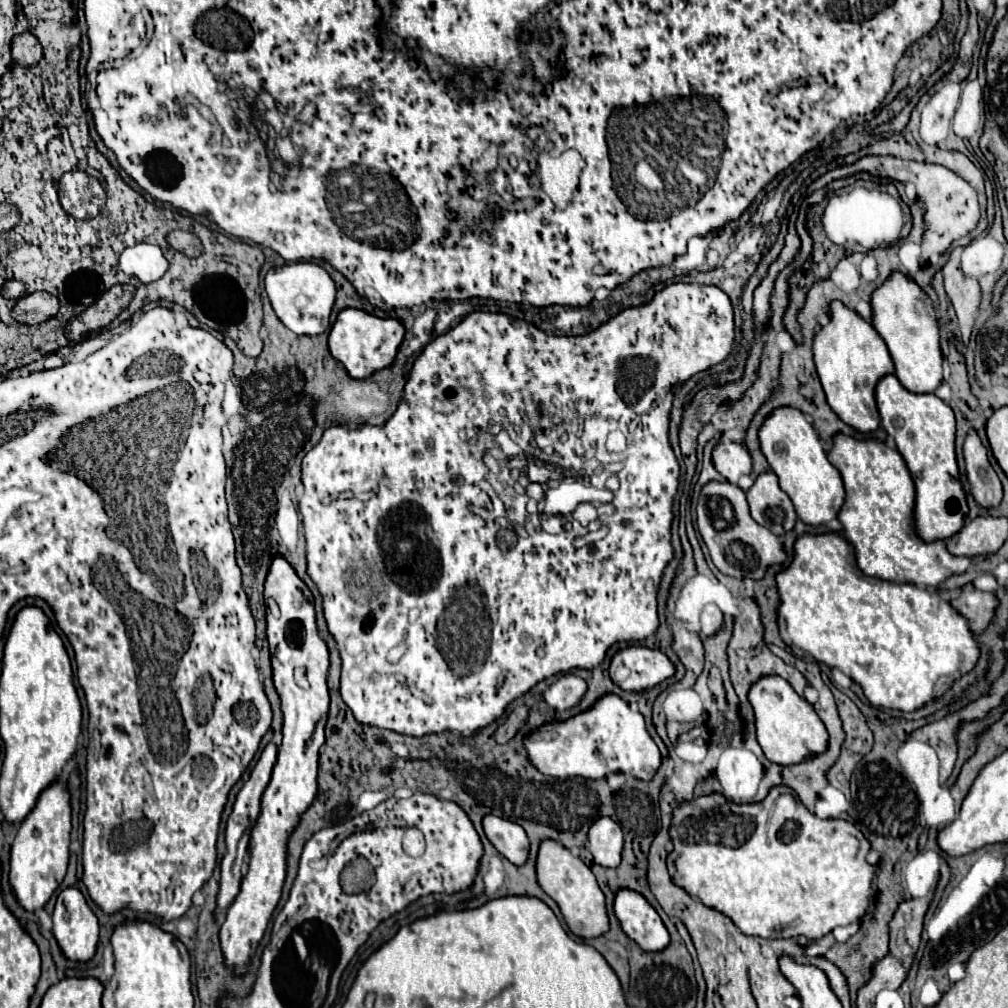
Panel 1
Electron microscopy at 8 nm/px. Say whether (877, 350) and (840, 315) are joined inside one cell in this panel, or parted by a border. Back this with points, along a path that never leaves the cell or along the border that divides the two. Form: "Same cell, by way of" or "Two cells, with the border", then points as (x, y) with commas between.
Same cell, by way of (858, 327)

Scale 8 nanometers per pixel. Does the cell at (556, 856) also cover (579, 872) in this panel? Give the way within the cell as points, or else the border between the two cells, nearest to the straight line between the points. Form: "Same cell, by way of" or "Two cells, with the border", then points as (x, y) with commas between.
Same cell, by way of (568, 863)

